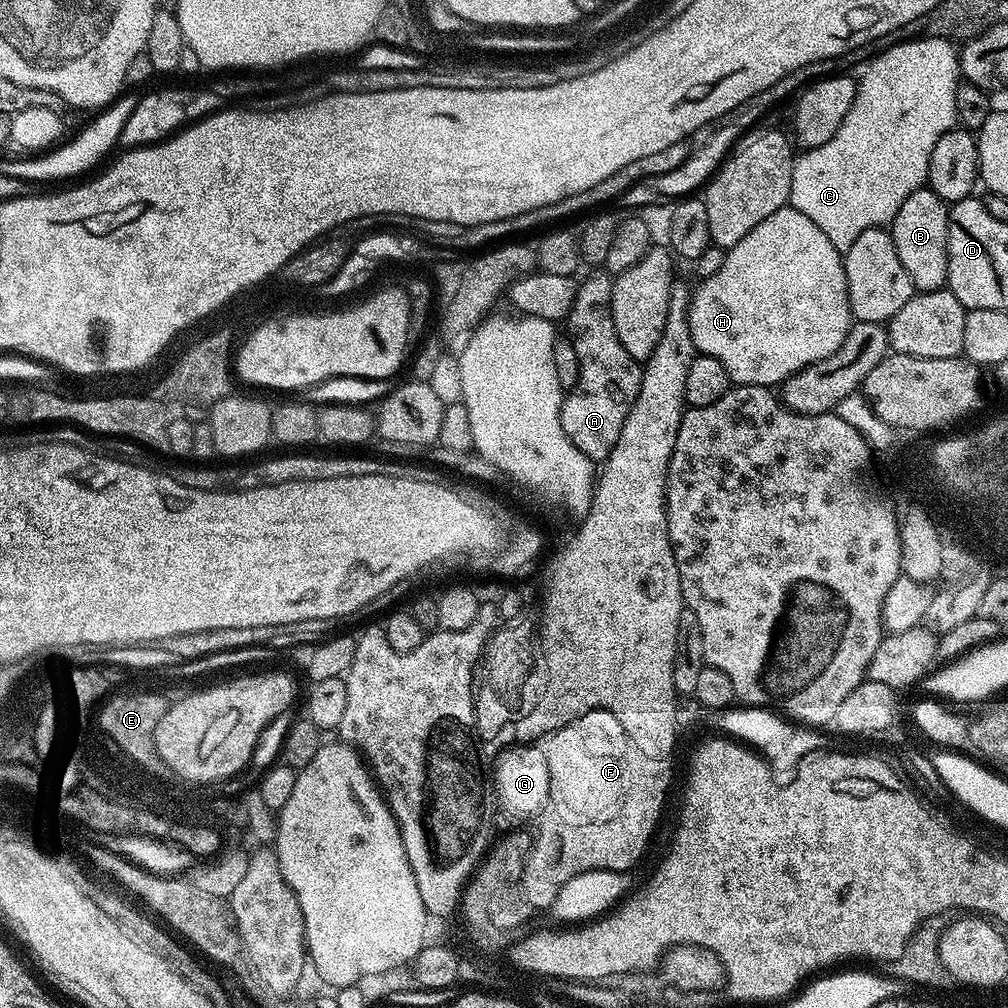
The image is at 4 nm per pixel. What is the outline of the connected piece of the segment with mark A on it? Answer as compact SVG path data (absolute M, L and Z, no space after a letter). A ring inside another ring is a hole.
M581 291L568 311L567 324L569 332L567 335L571 339L575 352L578 353L580 377L575 388L561 399L558 405L558 418L562 422L562 430L566 430L566 438L570 438L570 442L574 446L578 446L578 450L582 450L582 454L586 454L593 462L603 462L614 450L618 436L622 434L622 426L638 398L642 368L637 361L630 358L630 354L626 354L626 346L622 346L622 342L618 342L618 330L614 330L612 301L607 291Z

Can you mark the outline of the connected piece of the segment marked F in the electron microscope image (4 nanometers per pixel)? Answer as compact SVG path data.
M595 708L582 714L573 728L562 726L547 741L549 802L520 877L533 909L551 909L562 886L584 871L635 869L636 859L649 847L644 843L648 828L657 831L652 816L657 816L656 808L665 811L670 796L664 789L664 768L641 755L622 728L614 714Z

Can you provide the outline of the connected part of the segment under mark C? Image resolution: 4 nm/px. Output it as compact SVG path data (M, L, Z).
M905 40L881 52L864 70L864 77L859 77L856 86L854 106L850 106L850 114L846 114L842 126L838 126L838 134L834 134L826 146L801 151L792 161L788 204L806 214L841 254L854 246L854 238L864 230L891 225L902 202L906 202L914 190L925 187L934 142L957 127L954 94L958 83L958 52L953 41Z

